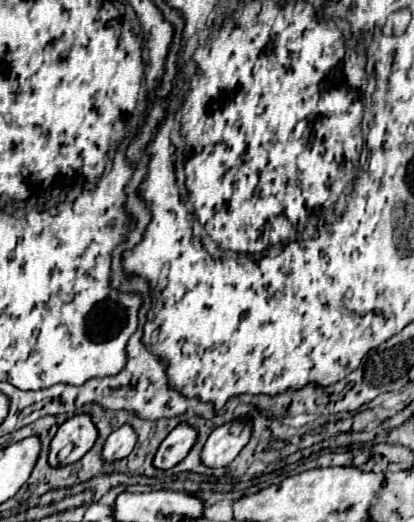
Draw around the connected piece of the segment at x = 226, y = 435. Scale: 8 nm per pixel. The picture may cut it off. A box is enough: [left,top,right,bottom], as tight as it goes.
[200,419,252,467]

